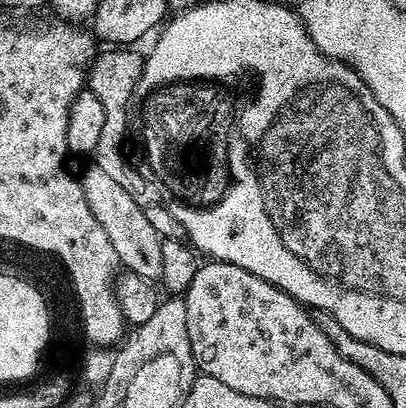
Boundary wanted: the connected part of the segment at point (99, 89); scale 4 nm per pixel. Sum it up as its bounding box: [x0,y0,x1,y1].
[86,48,162,206]

